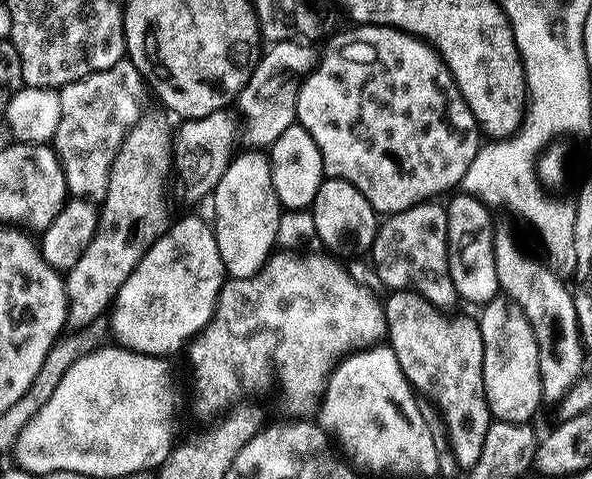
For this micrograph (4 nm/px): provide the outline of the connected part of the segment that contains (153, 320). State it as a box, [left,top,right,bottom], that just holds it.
[109,217,225,358]

